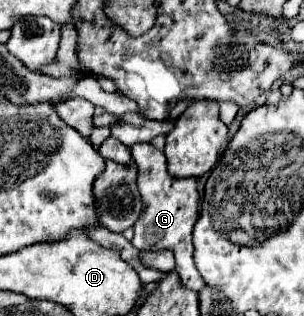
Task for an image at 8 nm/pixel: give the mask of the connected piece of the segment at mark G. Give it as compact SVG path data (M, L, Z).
M137 143L131 147L131 155L139 167L139 191L143 195L145 209L141 217L135 223L135 235L133 235L133 247L139 251L165 251L171 249L177 259L175 271L179 273L179 281L183 287L189 287L193 291L201 291L203 279L195 271L197 267L193 265L193 243L191 243L191 231L193 225L199 217L199 191L197 191L197 181L193 177L187 179L177 179L171 177L167 171L167 161L165 155L155 149L151 143Z

